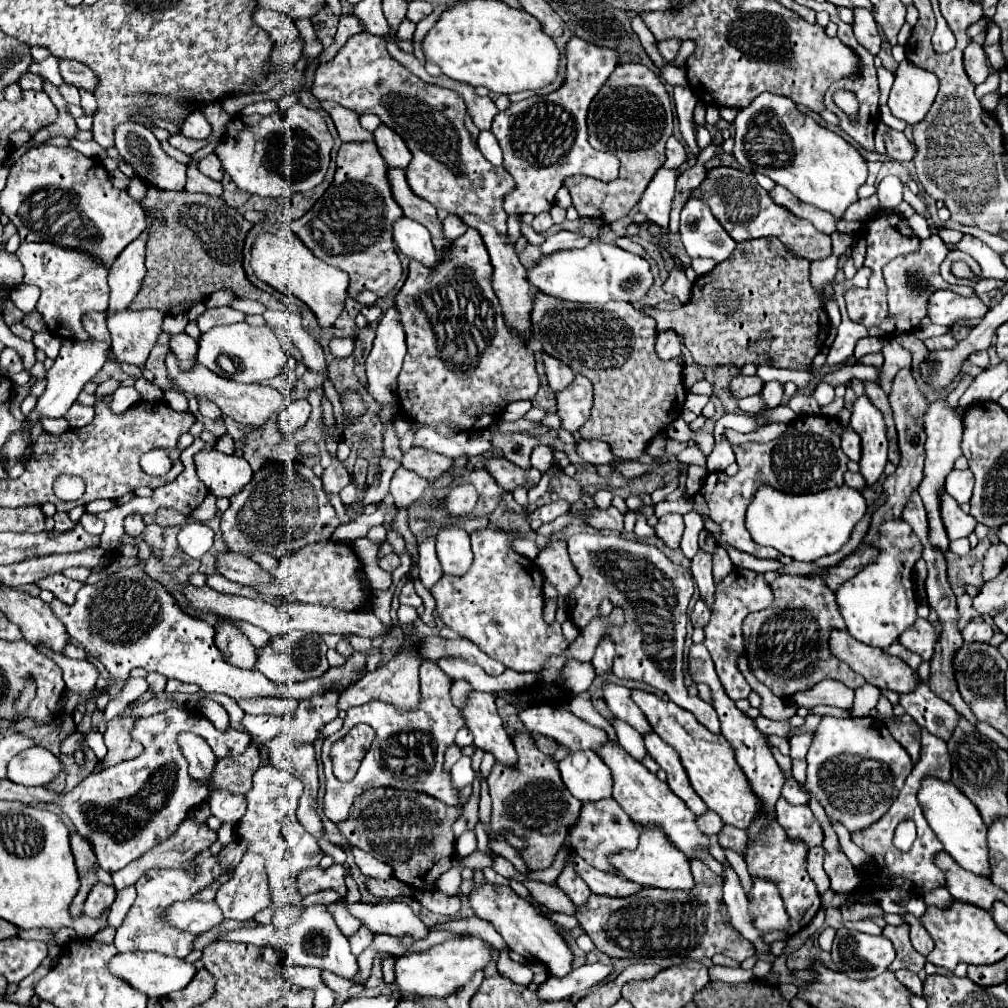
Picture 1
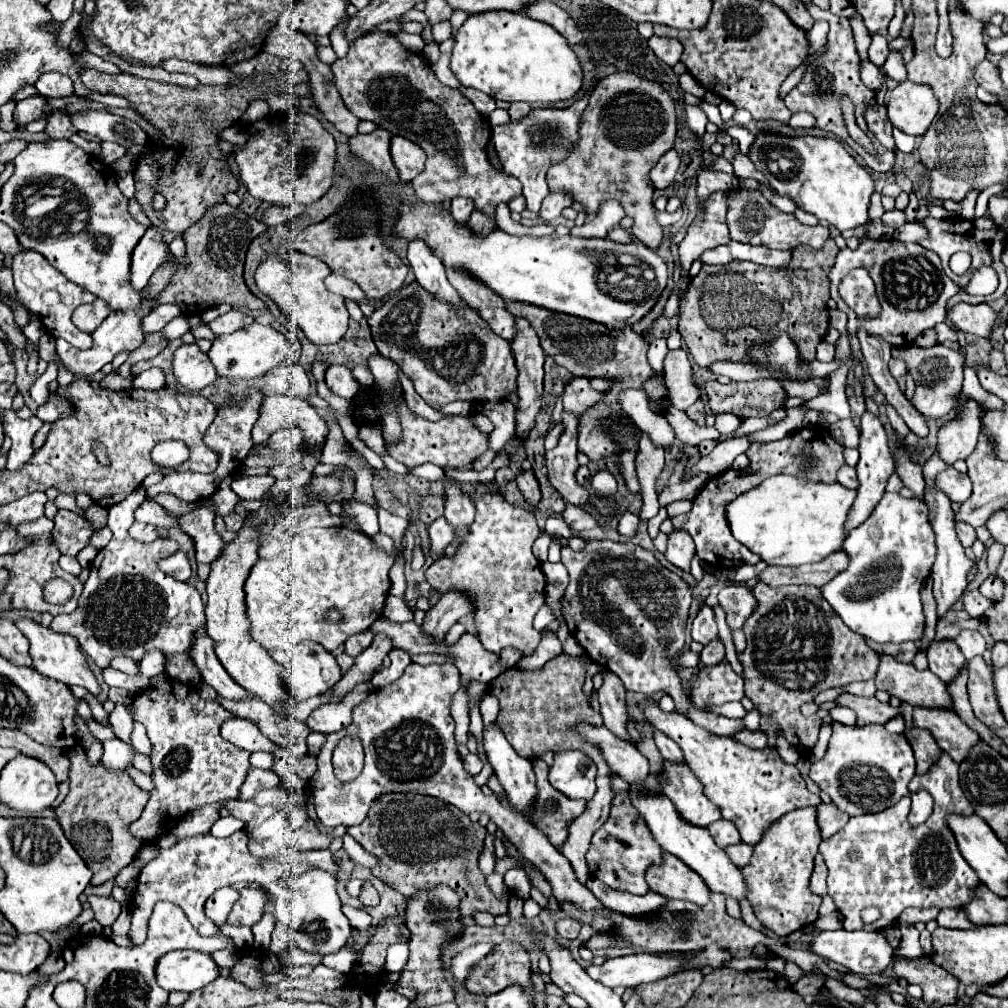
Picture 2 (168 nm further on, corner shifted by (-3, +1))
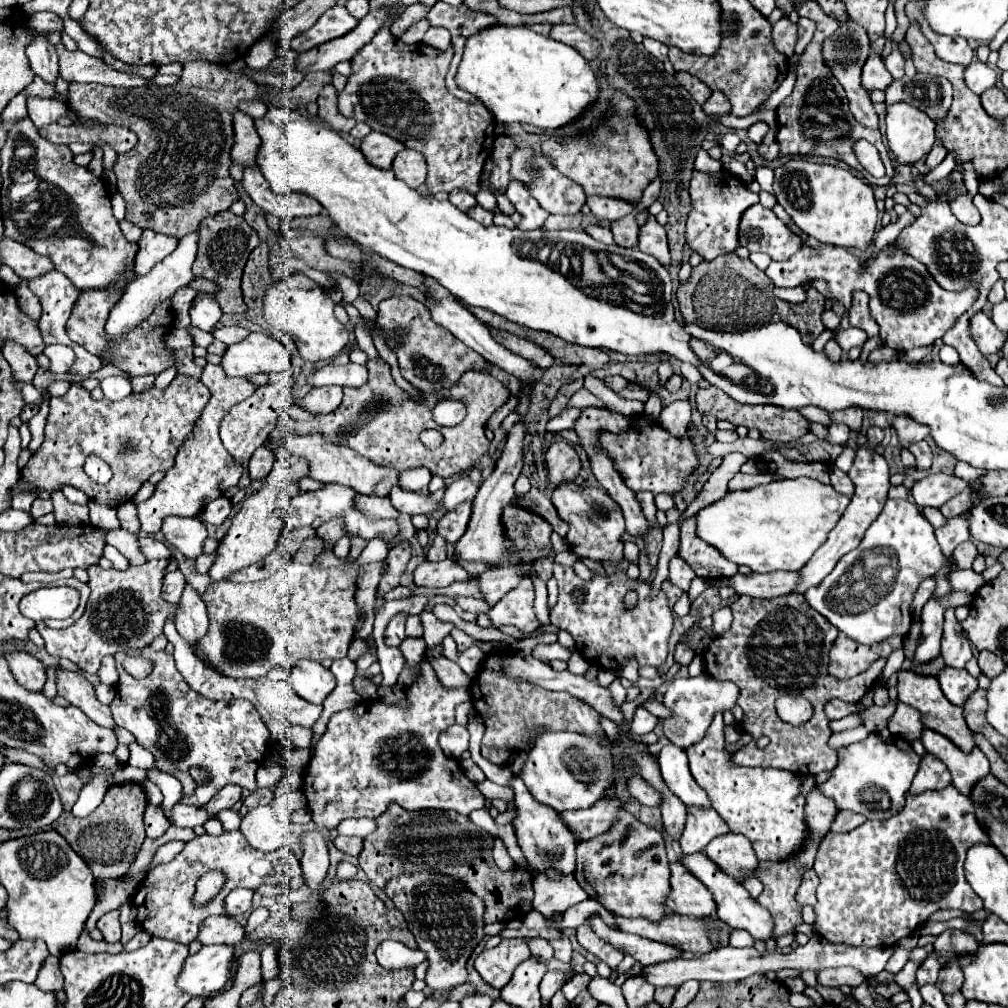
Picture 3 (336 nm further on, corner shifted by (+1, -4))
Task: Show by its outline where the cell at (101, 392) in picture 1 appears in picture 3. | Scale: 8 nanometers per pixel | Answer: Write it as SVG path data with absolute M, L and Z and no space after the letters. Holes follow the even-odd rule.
M142 375L142 377L134 377L134 379L130 379L132 381L132 387L134 387L134 391L136 393L140 393L140 391L144 391L144 389L150 389L152 385L154 385L154 381L156 381L156 375Z

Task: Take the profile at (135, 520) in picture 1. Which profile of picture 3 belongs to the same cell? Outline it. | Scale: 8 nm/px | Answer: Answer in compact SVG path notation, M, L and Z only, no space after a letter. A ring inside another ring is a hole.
M140 537L140 547L148 559L168 559L170 557L170 549L162 541L156 541L152 537Z

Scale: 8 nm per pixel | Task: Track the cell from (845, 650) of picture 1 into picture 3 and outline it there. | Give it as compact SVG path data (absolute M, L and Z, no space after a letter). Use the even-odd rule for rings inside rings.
M898 671L898 701L914 707L920 711L922 721L928 729L942 733L944 737L948 737L960 751L964 753L972 753L972 749L976 747L972 733L964 721L964 713L962 707L952 705L944 693L940 693L940 683L936 681L936 677L924 677L924 675L916 675L914 671Z

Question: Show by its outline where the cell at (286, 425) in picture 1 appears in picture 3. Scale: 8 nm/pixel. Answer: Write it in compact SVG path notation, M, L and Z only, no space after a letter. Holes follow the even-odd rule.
M268 447L256 449L256 453L252 455L252 459L248 463L250 481L256 481L256 479L262 479L264 475L268 475L270 469L272 469L272 463L274 463L274 457L272 457L272 453L270 453Z

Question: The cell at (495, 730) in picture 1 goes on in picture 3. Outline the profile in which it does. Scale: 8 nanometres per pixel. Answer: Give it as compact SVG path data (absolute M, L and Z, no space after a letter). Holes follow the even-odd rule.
M514 777L512 779L512 789L514 789L514 805L518 809L518 817L514 819L514 831L516 831L516 839L518 839L518 845L524 853L524 857L528 859L528 863L532 865L532 869L536 873L546 873L546 871L558 871L562 873L564 877L566 875L572 875L576 871L576 839L572 837L572 833L566 829L566 825L558 819L558 815L538 803L526 789L526 785L520 781L520 777Z

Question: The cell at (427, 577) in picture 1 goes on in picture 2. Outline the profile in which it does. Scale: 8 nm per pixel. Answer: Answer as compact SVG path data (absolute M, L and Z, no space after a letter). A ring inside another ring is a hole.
M438 518L428 526L428 540L430 540L428 556L432 558L432 562L444 558L444 548L452 542L452 536L454 536L454 530L446 522L446 518Z

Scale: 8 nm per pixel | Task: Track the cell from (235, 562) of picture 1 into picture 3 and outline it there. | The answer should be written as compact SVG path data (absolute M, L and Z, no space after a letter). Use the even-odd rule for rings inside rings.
M166 517L162 521L162 533L168 543L172 543L180 553L196 559L202 553L202 543L206 539L206 527L194 517Z

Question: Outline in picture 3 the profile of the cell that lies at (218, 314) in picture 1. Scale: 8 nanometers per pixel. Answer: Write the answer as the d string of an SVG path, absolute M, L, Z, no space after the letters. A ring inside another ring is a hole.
M238 325L220 327L220 329L214 331L214 339L216 339L216 341L222 341L222 343L226 343L226 345L240 343L240 341L244 341L248 335L250 335L250 331L244 329L244 327L238 327Z

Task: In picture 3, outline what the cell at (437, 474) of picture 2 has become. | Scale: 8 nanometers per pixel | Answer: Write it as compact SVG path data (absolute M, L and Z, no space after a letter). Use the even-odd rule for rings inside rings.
M462 477L462 479L454 481L454 483L448 485L446 491L444 491L444 499L442 499L444 509L452 511L458 503L462 503L462 501L466 501L466 499L472 499L472 497L476 495L476 489L478 489L478 485L472 483L470 477Z

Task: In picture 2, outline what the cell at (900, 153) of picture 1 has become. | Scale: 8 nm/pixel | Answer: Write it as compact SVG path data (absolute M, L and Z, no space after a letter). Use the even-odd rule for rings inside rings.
M882 104L868 106L864 116L866 116L866 124L868 124L870 132L874 132L874 136L880 140L880 144L886 150L896 152L896 142L894 142L894 136L892 136L892 122L886 116L886 108Z

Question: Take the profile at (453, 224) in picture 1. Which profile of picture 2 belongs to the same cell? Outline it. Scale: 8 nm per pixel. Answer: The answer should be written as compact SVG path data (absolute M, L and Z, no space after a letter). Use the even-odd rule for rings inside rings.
M456 198L452 200L452 218L458 222L458 224L466 224L470 214L474 210L474 204L472 200L466 200L466 198Z

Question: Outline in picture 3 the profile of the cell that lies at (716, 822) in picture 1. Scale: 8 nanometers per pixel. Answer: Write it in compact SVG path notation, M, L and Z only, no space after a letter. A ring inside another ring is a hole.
M736 833L712 839L706 847L706 855L738 883L744 883L744 879L754 875L758 867L758 857L752 853L752 843L744 835Z

